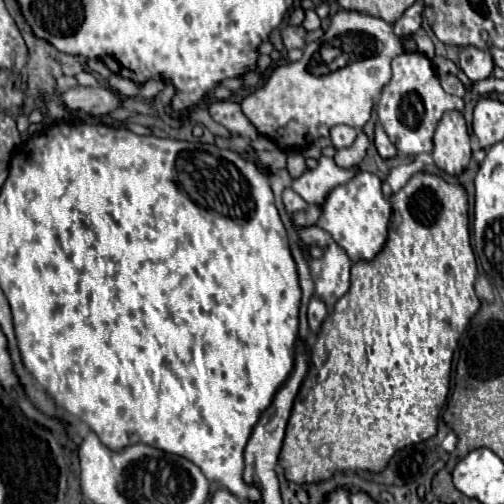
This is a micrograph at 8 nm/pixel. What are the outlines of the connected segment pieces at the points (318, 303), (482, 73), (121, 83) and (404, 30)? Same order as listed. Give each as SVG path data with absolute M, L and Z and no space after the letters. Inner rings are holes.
M313 296L311 302L309 302L309 310L307 310L307 318L309 318L309 328L311 328L311 332L315 332L315 334L319 332L321 322L323 322L325 316L327 316L327 306L323 304L321 298Z
M467 46L459 52L459 68L467 74L469 80L483 80L491 76L493 72L493 60L491 54L485 50L479 50L475 46Z
M111 76L107 82L109 82L109 88L123 98L135 98L139 94L139 86L133 80L127 80L121 76Z
M415 2L411 8L405 10L405 14L393 24L393 30L397 36L411 36L415 30L419 30L421 26L421 12L423 6L419 2Z

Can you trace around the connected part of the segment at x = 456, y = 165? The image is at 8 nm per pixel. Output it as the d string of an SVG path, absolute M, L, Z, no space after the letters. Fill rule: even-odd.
M447 112L433 138L433 162L451 176L459 176L471 160L471 138L459 112Z

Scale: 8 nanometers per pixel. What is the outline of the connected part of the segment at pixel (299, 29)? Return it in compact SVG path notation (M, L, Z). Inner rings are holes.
M287 26L283 30L283 42L287 48L305 48L307 30L303 26Z

